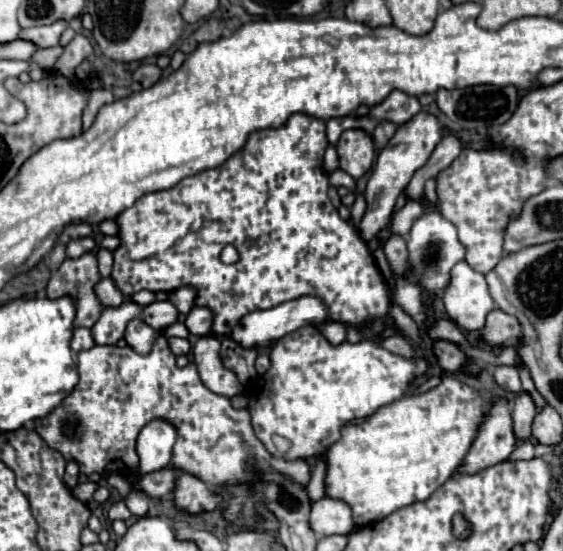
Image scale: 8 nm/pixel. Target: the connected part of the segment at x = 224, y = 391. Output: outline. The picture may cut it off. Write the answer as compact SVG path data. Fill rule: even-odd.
M202 336L194 346L194 364L206 388L212 392L234 398L242 392L238 378L220 362L220 340L216 336Z

